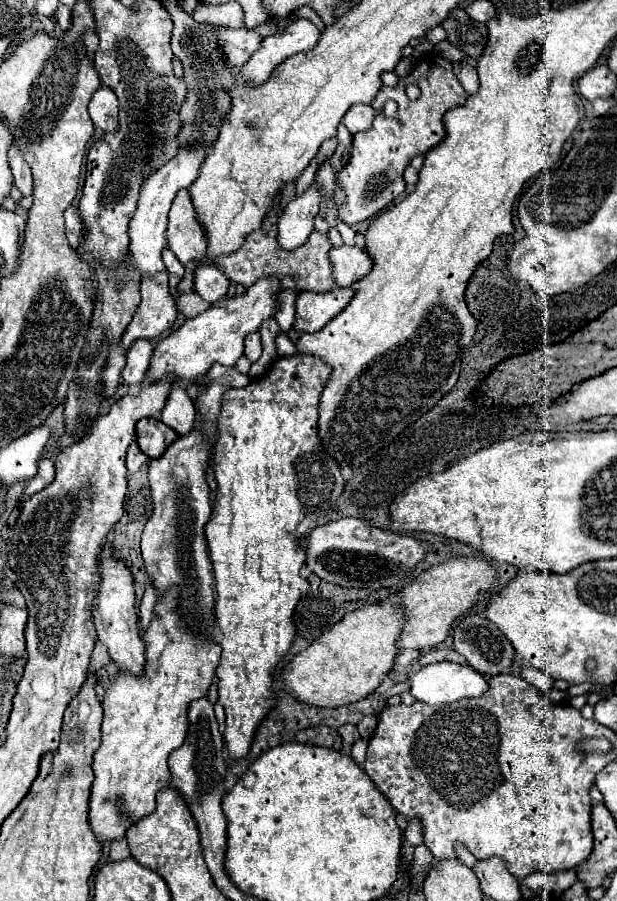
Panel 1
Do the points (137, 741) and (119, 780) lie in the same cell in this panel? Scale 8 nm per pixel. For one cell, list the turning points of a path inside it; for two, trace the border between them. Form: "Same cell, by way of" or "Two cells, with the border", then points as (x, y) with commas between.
Same cell, by way of (114, 768)

